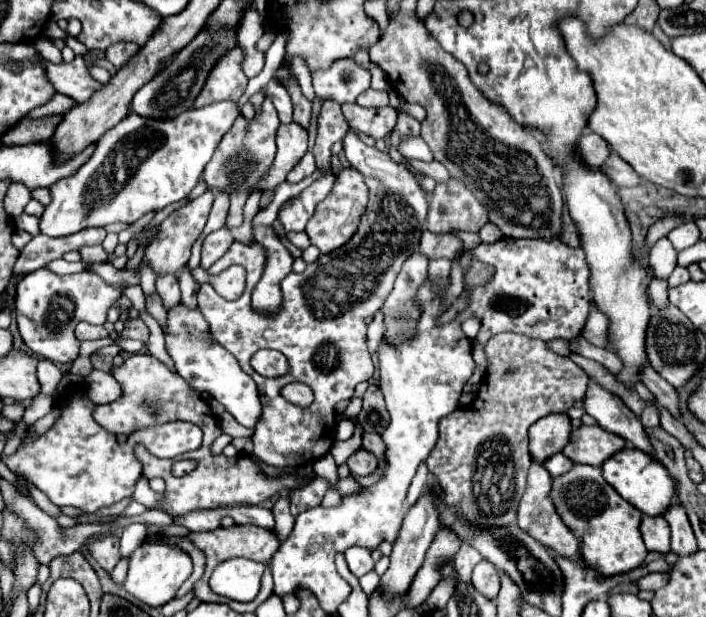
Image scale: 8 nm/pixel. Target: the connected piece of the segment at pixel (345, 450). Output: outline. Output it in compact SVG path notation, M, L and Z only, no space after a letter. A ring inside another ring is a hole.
M356 424L354 434L346 441L335 441L330 452L339 467L347 461L347 458L362 447L362 434L364 430Z

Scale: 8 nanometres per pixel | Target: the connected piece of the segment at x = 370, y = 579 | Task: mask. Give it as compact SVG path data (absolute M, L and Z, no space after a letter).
M370 571L363 577L359 578L359 584L363 591L367 594L368 599L371 595L371 592L377 588L379 580L380 577L376 574L375 571Z

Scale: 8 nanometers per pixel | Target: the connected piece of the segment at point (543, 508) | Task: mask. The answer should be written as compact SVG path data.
M531 462L531 468L529 468L529 476L527 476L527 488L525 488L525 494L519 502L519 526L533 538L537 540L543 548L555 552L557 556L563 556L563 558L573 558L579 554L579 542L577 538L573 538L571 530L567 530L567 526L563 526L559 514L555 514L553 510L553 502L549 502L547 494L549 494L549 472L543 468L543 464L539 462Z

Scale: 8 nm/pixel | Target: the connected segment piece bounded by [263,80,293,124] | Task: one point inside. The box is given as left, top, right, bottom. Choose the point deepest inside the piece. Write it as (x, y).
(277, 93)

